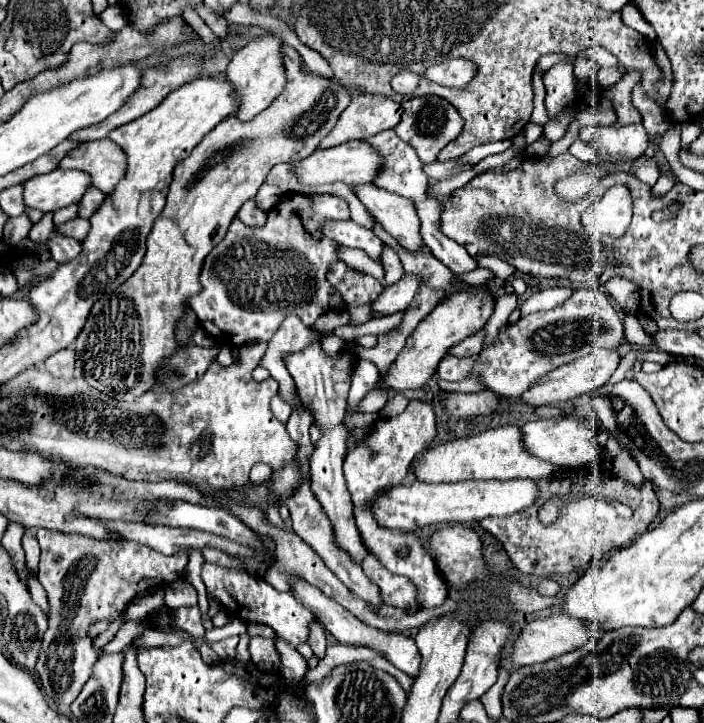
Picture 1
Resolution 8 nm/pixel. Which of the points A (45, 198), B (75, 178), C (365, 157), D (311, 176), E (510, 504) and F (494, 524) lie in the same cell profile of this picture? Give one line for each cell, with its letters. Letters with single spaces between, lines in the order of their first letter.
A B
C D
E
F

